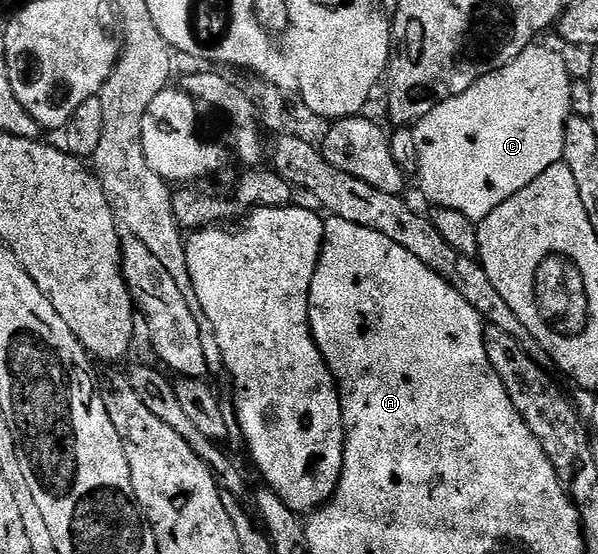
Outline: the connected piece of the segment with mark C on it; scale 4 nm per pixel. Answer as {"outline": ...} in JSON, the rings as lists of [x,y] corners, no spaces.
{"outline":[[[533,46],[522,50],[506,67],[483,76],[470,90],[429,107],[414,127],[418,142],[418,179],[420,192],[436,208],[458,210],[466,218],[482,221],[506,198],[514,198],[518,190],[530,186],[538,174],[546,174],[550,166],[564,159],[566,122],[573,115],[572,76],[568,64],[556,52]]]}

